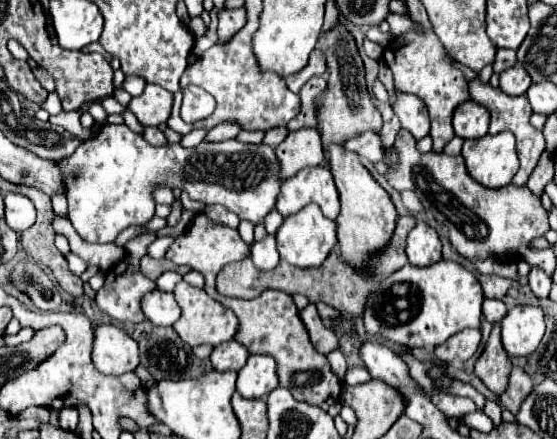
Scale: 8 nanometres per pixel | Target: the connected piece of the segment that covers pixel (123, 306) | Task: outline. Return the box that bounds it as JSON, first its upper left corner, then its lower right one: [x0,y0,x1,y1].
[97,233,157,323]

